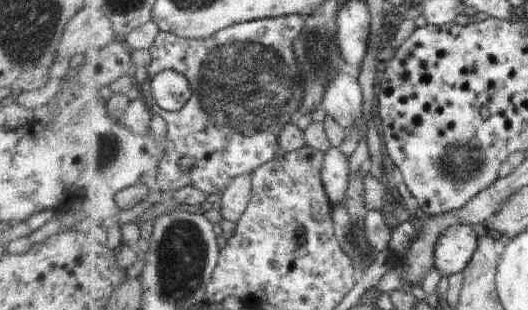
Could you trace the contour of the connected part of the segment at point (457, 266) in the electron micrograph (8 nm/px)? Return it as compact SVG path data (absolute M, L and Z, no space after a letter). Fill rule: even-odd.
M453 225L445 229L436 247L437 267L443 277L464 273L480 246L480 237L473 225Z

